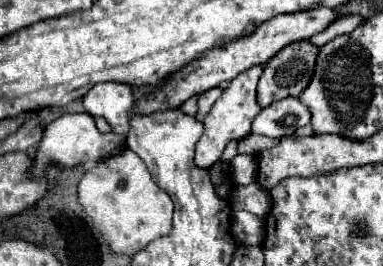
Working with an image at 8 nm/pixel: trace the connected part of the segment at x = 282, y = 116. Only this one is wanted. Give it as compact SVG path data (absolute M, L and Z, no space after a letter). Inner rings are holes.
M285 98L263 108L253 120L253 134L261 136L291 136L297 128L309 124L309 110L297 98Z

